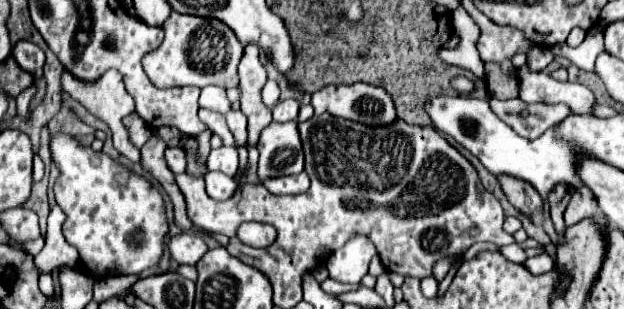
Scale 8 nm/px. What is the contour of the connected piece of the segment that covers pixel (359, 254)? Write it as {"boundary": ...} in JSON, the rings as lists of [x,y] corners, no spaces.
{"boundary":[[[356,236],[328,258],[328,274],[332,280],[342,284],[360,284],[374,254],[376,248],[372,242],[366,236]]]}

